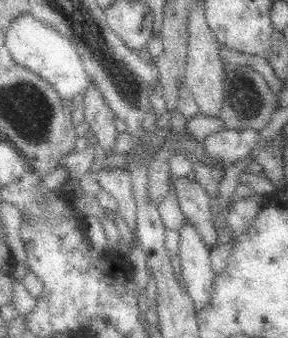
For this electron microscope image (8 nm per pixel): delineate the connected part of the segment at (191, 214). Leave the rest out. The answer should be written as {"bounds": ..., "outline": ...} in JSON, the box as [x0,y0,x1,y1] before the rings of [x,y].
{"bounds":[170,177,219,251],"outline":[[[170,177],[170,189],[174,190],[185,220],[196,228],[202,243],[211,251],[219,236],[212,220],[215,209],[211,207],[208,191],[196,180],[190,181],[187,177]]]}

